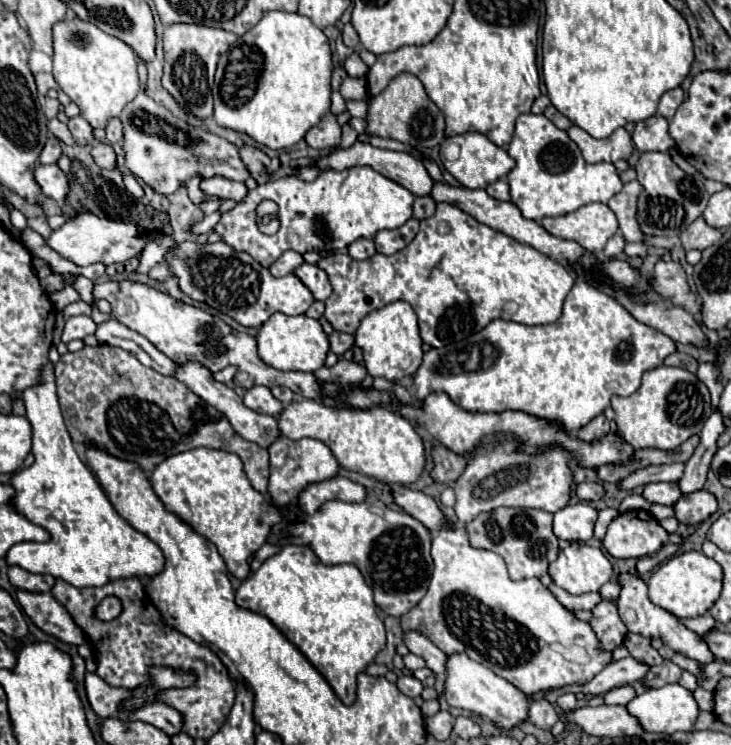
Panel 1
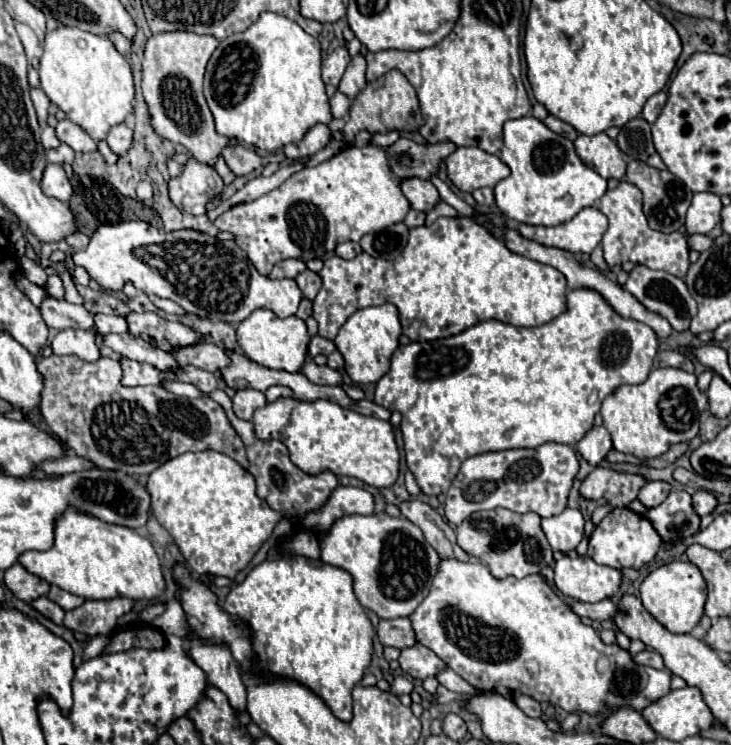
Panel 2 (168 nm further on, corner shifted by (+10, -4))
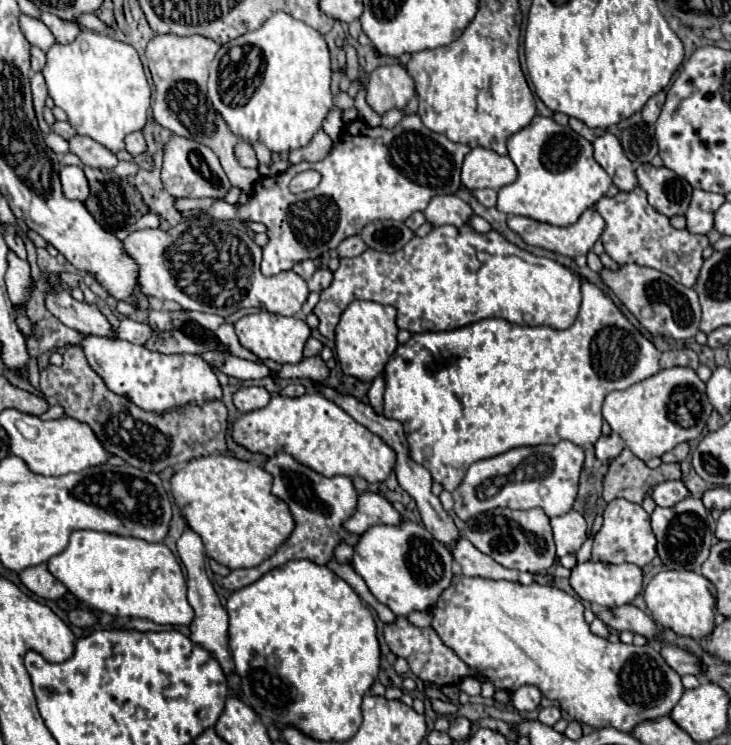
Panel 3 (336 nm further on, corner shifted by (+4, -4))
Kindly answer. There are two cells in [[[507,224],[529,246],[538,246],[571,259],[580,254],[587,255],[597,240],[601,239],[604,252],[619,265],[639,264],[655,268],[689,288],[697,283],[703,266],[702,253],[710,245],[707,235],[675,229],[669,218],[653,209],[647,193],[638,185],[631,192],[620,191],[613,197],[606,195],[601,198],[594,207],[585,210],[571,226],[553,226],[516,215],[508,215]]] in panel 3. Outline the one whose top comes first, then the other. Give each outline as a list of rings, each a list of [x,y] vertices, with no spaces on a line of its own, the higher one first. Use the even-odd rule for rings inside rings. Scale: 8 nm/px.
[[[638,185],[631,192],[620,191],[613,197],[601,198],[594,206],[603,217],[605,227],[601,241],[604,252],[619,265],[639,264],[655,268],[689,288],[694,287],[703,266],[702,253],[709,247],[707,235],[677,230],[669,218],[659,214],[649,204],[647,193]]]
[[[594,207],[585,210],[577,219],[577,222],[574,222],[571,226],[553,226],[546,222],[538,222],[532,218],[516,215],[508,215],[507,224],[529,246],[538,246],[539,248],[550,250],[550,252],[568,256],[571,259],[575,259],[580,254],[587,255],[588,252],[591,252],[593,245],[597,240],[601,239],[605,227],[603,217],[599,215],[599,212]]]

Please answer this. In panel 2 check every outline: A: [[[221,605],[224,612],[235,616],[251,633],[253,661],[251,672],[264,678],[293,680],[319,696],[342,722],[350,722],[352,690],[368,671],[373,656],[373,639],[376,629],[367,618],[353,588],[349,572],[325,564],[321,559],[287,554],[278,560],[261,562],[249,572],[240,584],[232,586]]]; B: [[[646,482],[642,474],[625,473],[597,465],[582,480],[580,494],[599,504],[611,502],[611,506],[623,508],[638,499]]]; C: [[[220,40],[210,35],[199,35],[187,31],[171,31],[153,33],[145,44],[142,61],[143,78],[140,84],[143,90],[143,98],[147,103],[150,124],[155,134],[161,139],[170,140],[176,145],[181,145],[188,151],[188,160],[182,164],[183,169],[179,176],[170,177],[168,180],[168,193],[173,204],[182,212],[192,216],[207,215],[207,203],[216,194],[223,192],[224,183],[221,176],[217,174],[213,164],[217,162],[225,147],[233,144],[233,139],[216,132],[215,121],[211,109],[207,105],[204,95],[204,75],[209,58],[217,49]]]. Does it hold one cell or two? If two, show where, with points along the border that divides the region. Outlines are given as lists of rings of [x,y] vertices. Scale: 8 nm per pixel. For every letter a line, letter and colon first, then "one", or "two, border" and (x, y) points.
A: one
B: one
C: two, border (188, 155), (190, 154), (196, 159), (212, 166)

